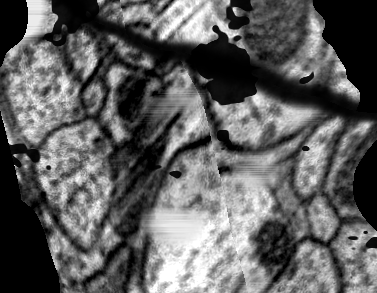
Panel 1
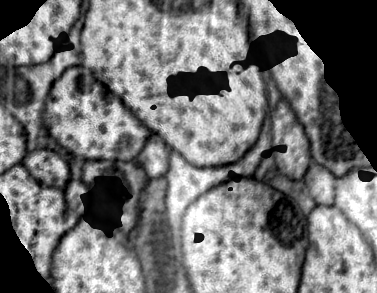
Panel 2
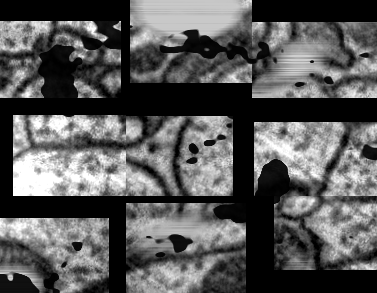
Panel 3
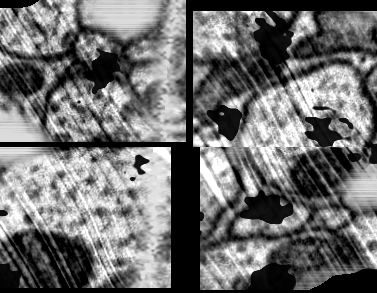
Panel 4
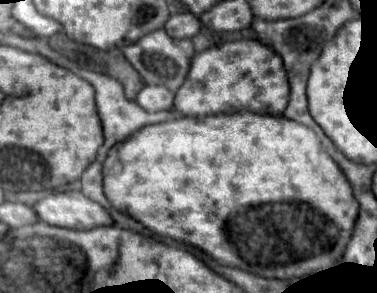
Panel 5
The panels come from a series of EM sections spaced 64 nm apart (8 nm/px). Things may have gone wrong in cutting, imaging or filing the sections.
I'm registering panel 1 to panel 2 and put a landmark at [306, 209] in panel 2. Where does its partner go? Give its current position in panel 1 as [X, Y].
[297, 241]

